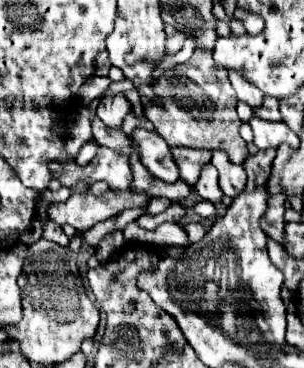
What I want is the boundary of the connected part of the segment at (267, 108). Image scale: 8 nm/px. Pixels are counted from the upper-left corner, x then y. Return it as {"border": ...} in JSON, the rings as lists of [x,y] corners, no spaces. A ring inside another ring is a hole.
{"border":[[[264,96],[262,104],[258,108],[252,108],[252,112],[258,116],[258,118],[264,118],[264,120],[272,120],[272,122],[278,122],[282,116],[278,112],[278,106],[276,106],[276,100],[270,100],[270,96]]]}

